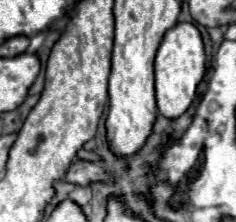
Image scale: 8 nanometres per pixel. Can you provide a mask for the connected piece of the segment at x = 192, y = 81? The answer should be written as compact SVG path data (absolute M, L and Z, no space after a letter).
M178 23L170 31L166 31L154 61L156 105L164 117L176 119L192 105L196 87L204 77L204 63L206 63L206 53L204 53L202 35L194 23Z

